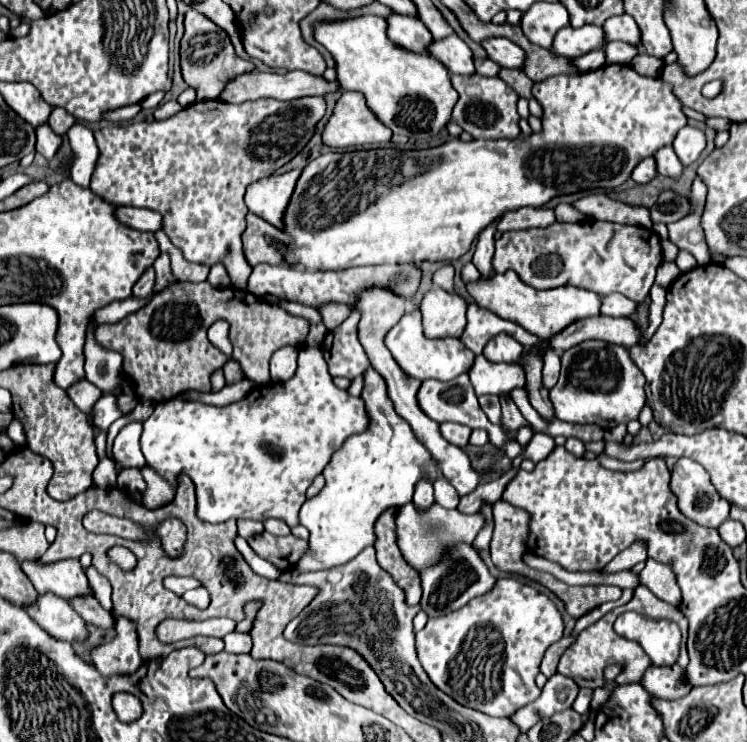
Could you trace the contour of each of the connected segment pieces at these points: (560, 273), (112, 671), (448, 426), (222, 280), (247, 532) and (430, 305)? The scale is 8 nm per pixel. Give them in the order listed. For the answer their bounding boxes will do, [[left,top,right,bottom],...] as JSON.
[[493,220,661,302],[93,618,141,676],[441,422,471,446],[207,264,229,288],[237,520,263,540],[421,288,467,338]]

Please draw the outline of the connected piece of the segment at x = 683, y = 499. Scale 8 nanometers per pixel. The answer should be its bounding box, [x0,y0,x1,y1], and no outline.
[671,458,731,528]

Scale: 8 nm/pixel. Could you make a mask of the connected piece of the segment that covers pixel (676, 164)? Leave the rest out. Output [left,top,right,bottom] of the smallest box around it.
[655,146,683,180]

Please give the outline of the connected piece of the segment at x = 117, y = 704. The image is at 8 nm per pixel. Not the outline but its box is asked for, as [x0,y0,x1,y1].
[113,692,141,722]

